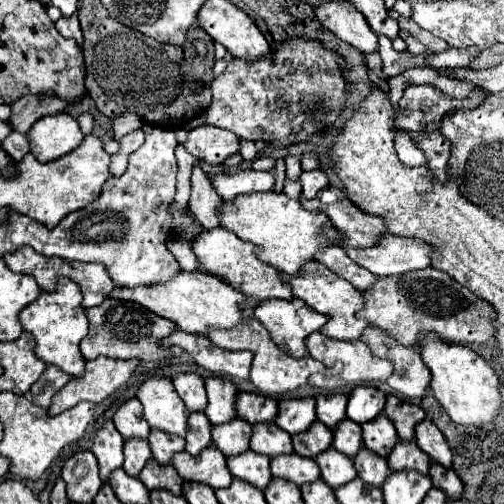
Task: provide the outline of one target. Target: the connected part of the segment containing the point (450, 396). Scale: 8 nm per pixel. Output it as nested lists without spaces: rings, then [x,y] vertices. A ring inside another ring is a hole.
[[[426,335],[426,339],[422,339],[420,357],[432,373],[430,387],[434,397],[440,401],[454,423],[484,425],[496,417],[500,409],[498,377],[474,349],[454,343],[442,343],[442,339],[434,339],[434,335]]]

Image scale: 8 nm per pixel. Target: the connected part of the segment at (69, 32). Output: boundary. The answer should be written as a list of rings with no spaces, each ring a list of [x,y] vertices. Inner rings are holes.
[[[78,15],[72,17],[60,17],[56,21],[56,29],[64,35],[64,37],[72,37],[82,45],[82,31],[80,31],[80,23],[78,23]]]

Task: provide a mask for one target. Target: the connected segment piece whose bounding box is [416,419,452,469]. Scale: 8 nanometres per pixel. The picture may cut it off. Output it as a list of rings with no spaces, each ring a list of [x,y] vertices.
[[[424,419],[422,423],[418,423],[418,427],[416,427],[416,443],[424,453],[430,455],[432,461],[444,465],[446,469],[452,467],[450,447],[448,447],[442,431],[430,419]]]

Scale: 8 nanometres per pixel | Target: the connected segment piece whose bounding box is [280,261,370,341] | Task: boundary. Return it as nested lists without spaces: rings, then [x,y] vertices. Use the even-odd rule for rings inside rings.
[[[318,261],[306,263],[306,271],[302,271],[302,275],[286,275],[286,273],[280,273],[280,275],[282,275],[282,279],[286,279],[290,283],[292,293],[298,299],[306,301],[306,305],[310,305],[314,311],[328,315],[328,323],[320,331],[322,335],[340,339],[340,341],[356,341],[362,337],[362,329],[370,325],[366,319],[356,317],[356,311],[360,311],[364,305],[362,293],[354,285],[350,285],[346,279],[334,275],[330,269],[320,265]]]

